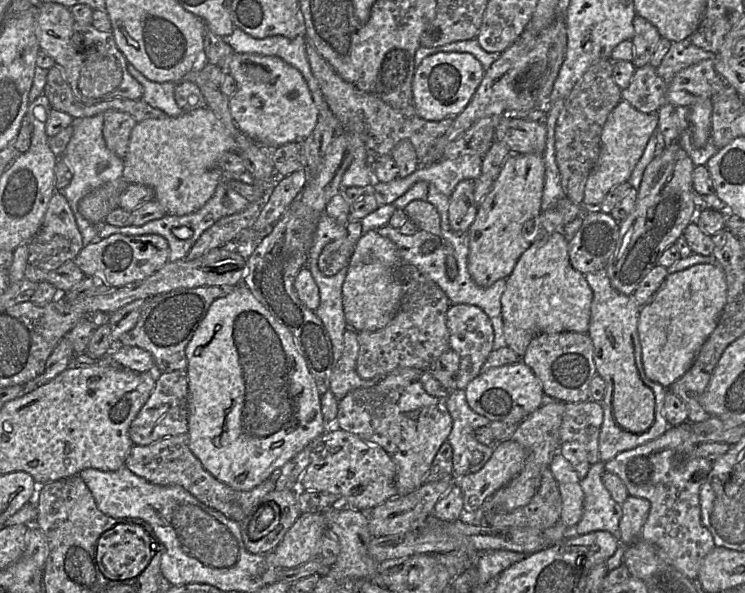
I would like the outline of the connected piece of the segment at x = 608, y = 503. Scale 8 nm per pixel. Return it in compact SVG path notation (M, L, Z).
M605 463L591 465L586 477L580 481L584 493L583 514L574 527L574 536L596 531L607 531L620 539L619 521L621 505L615 502L603 484Z

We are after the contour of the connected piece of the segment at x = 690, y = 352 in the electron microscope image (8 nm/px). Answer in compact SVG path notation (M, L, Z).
M697 264L666 277L658 291L639 312L637 331L642 350L642 365L649 380L668 390L690 369L702 345L717 326L726 298L725 272L718 264Z

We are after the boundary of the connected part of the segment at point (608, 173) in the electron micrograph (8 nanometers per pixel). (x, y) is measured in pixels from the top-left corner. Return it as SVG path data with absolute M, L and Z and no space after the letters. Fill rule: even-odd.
M621 99L609 114L601 135L601 150L597 163L586 182L584 208L598 208L607 193L616 185L627 182L644 153L652 134L658 130L658 114L645 114Z

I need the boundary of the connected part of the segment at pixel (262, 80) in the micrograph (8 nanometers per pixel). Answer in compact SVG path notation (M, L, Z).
M233 53L225 64L237 83L237 89L229 100L231 115L242 133L269 149L277 148L289 142L303 142L314 130L319 110L315 105L301 72L276 56L264 56L250 53Z

